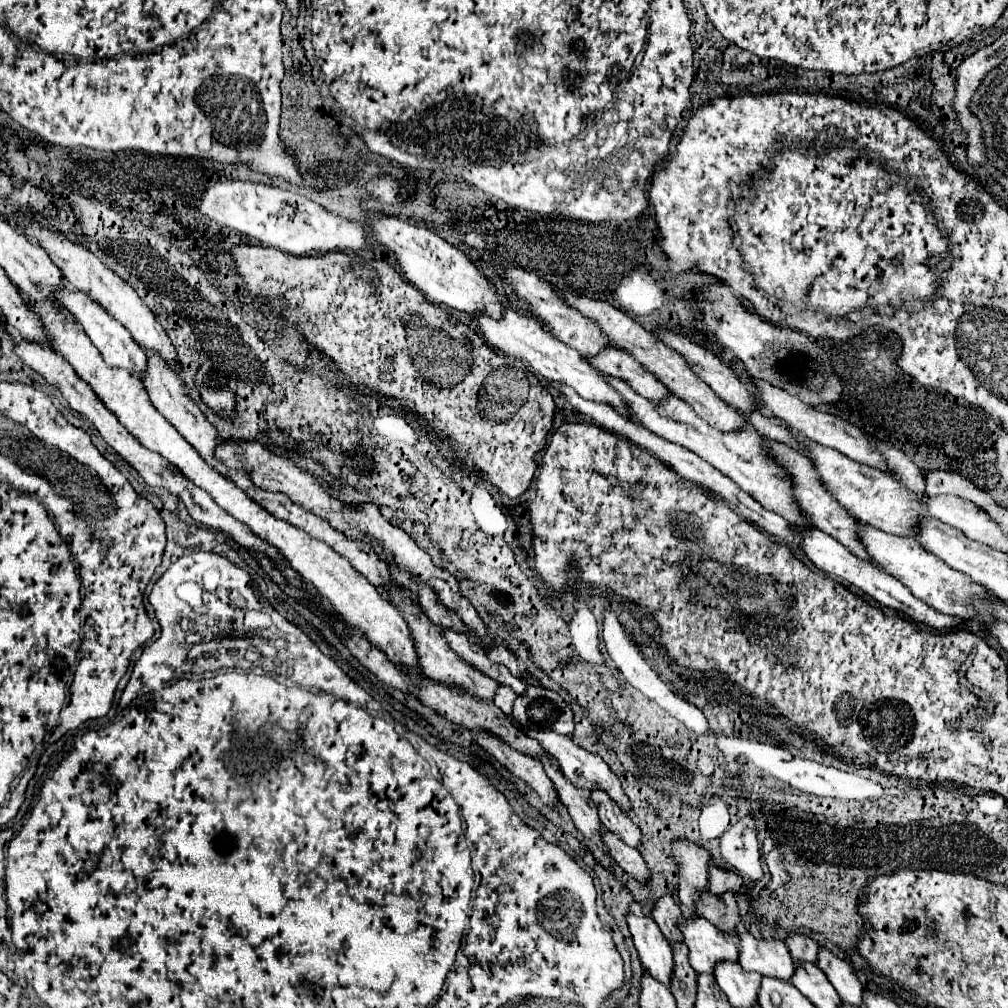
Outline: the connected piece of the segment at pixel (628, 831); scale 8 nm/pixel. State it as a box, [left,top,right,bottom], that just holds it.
[592,790,642,848]

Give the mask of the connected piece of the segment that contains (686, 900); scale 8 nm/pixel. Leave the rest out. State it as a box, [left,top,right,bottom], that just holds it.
[676,842,710,906]

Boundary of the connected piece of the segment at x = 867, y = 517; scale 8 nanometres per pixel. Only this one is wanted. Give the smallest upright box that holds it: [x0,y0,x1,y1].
[788,426,928,536]

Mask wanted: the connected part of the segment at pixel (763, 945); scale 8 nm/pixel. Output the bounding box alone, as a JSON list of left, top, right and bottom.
[738,930,794,982]

